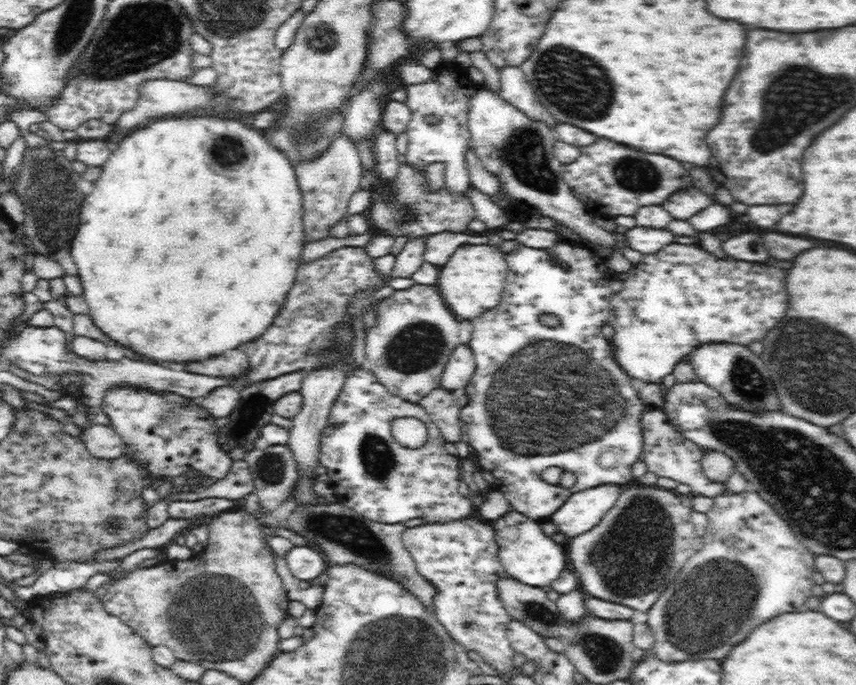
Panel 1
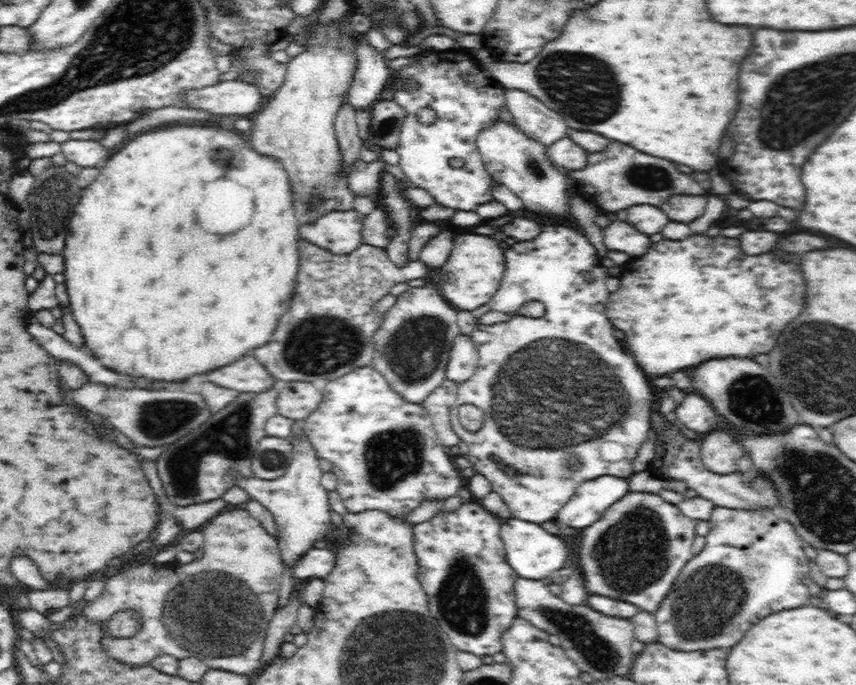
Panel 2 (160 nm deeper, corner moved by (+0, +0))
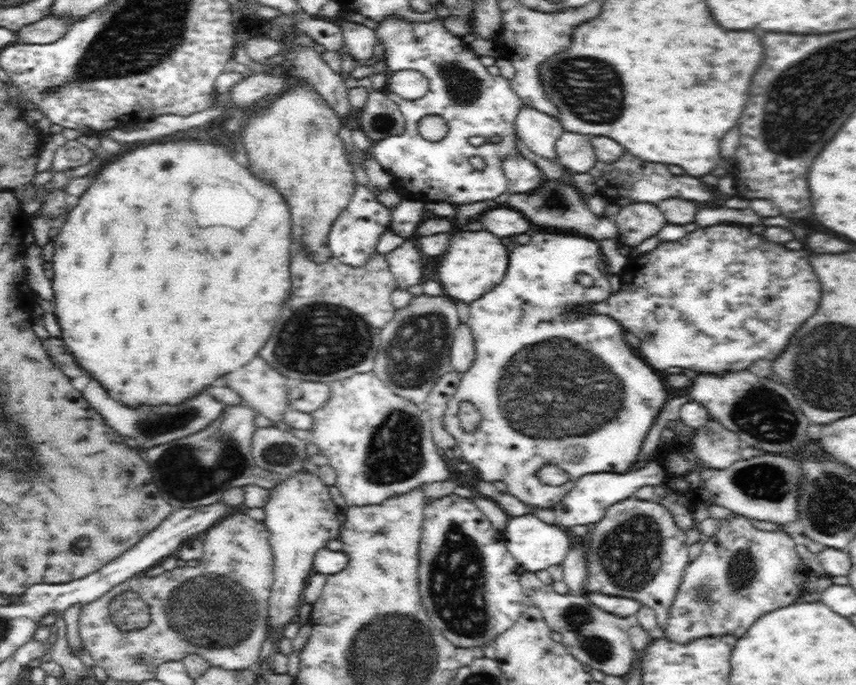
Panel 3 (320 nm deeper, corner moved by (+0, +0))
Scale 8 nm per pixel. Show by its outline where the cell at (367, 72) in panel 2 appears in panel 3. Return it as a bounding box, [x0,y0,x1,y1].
[338,22,377,60]

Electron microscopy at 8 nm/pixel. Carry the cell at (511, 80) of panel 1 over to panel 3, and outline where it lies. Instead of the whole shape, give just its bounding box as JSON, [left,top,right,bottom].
[514,106,566,162]

